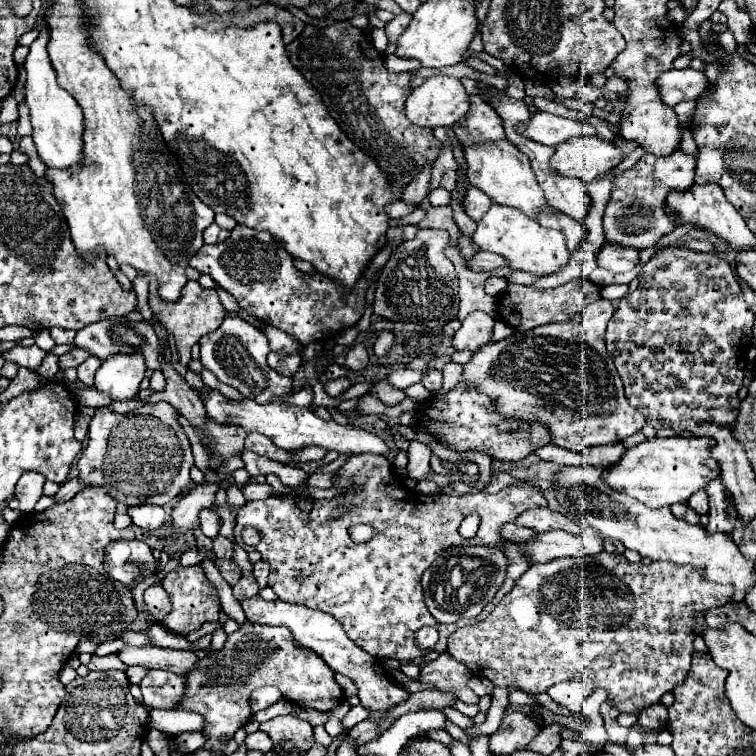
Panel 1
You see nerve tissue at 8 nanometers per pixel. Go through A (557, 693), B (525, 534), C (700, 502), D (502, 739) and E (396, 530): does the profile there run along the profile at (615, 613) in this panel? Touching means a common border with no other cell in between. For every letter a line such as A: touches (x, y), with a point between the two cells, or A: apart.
A: touches (571, 679)
B: apart
C: apart
D: touches (503, 711)
E: touches (509, 591)

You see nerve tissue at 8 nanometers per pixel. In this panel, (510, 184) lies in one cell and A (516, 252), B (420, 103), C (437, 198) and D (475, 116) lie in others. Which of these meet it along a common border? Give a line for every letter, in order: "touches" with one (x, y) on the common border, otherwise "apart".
A: touches (515, 207)
B: apart
C: apart
D: touches (484, 142)

